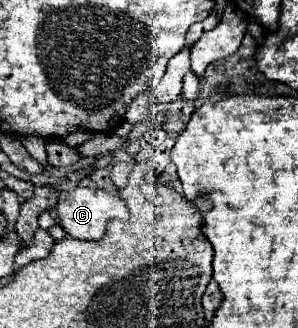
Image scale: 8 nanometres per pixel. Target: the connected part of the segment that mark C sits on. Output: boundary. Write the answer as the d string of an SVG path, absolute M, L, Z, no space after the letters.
M74 188L74 190L58 190L58 206L56 206L60 226L72 236L80 240L100 240L106 232L106 224L110 220L128 220L126 202L112 192L100 188Z

